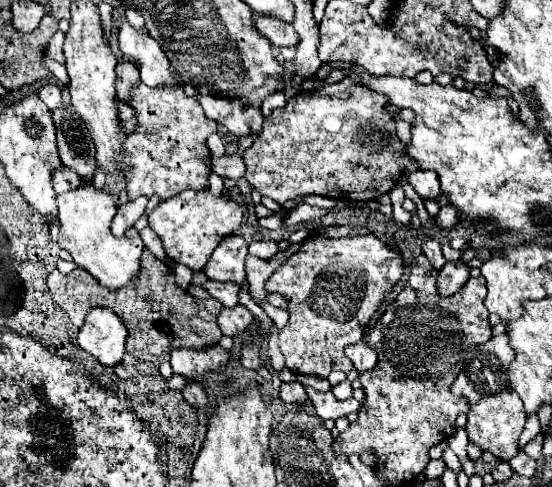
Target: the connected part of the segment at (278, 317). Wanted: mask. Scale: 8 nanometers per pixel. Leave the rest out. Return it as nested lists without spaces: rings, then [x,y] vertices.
[[[268,302],[257,304],[267,313],[268,317],[274,322],[278,331],[280,332],[288,322],[288,313],[283,309],[272,306]]]

